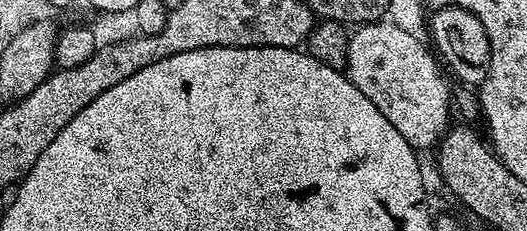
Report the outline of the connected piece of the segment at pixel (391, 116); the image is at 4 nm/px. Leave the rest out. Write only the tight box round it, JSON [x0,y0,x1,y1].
[344,20,452,147]

